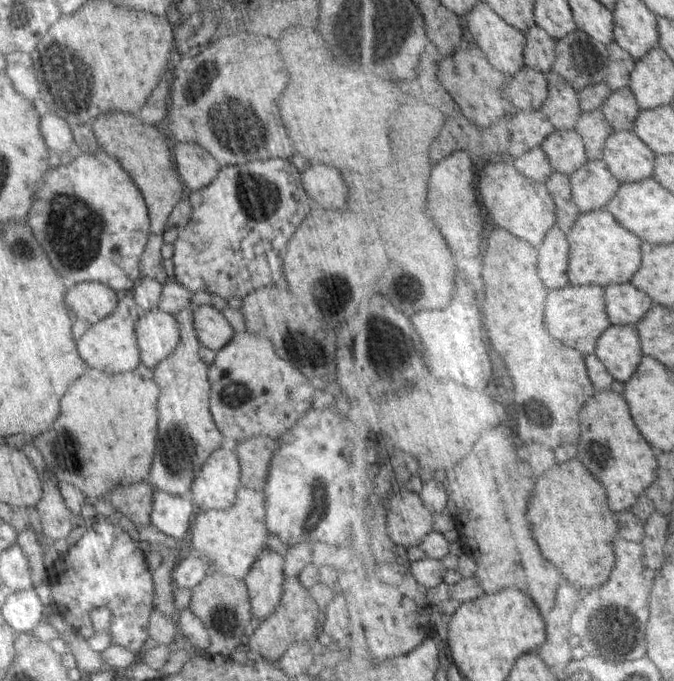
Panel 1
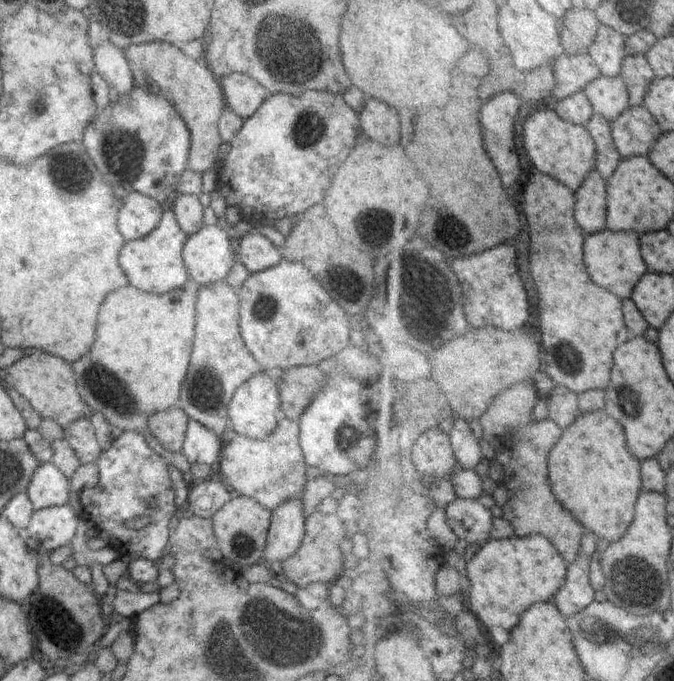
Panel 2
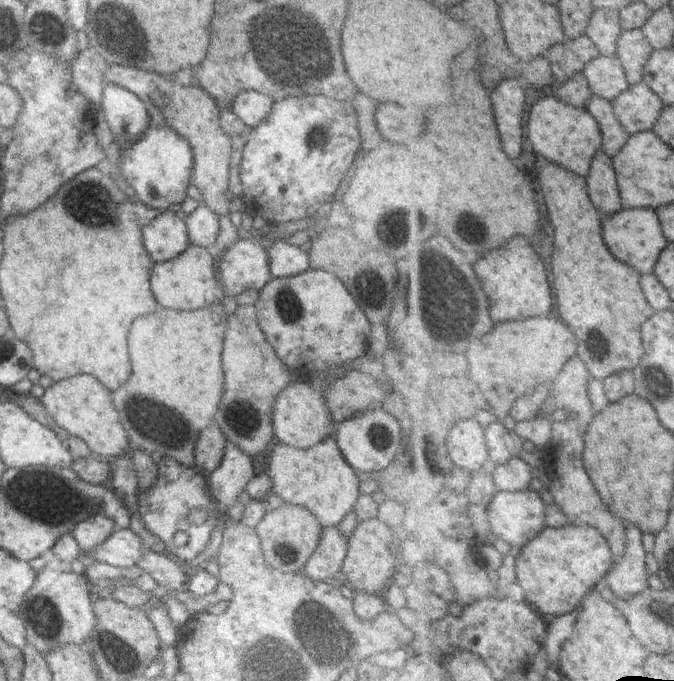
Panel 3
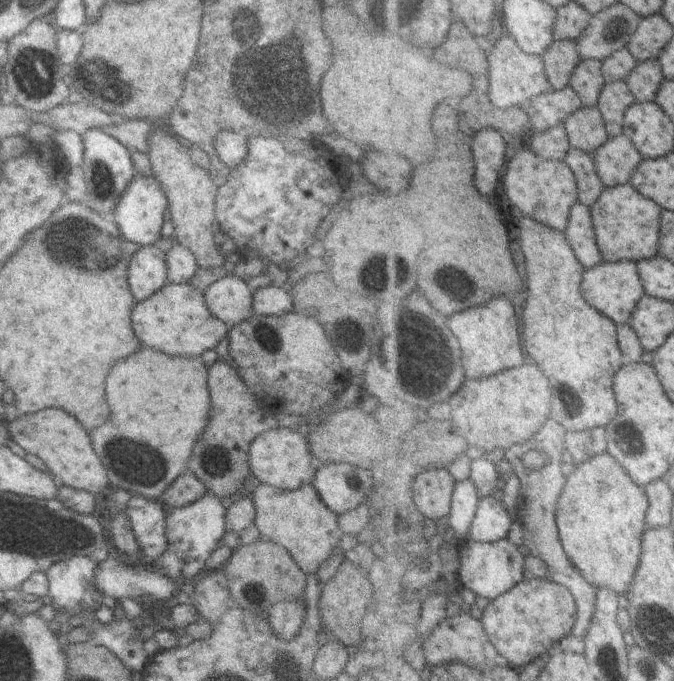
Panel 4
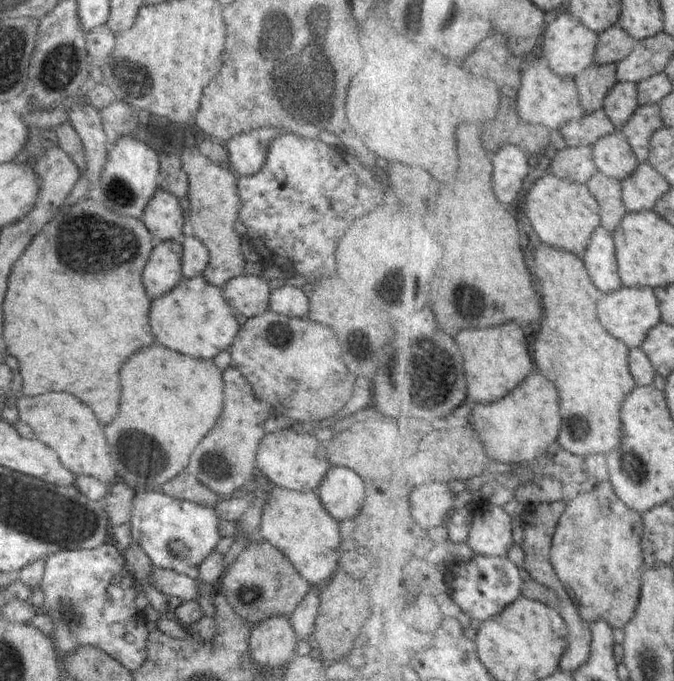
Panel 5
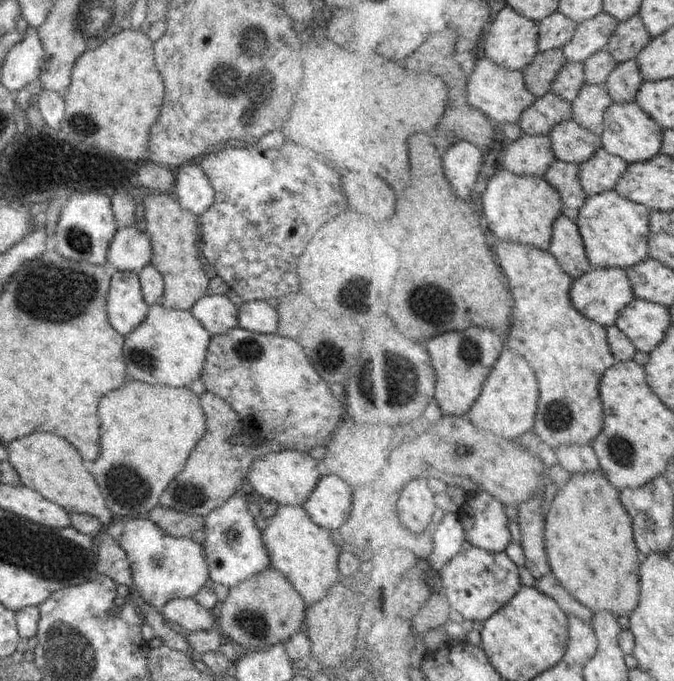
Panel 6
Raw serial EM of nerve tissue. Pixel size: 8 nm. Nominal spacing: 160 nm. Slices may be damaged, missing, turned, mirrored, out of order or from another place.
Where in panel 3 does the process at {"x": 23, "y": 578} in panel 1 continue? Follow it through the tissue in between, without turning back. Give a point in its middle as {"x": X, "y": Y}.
{"x": 93, "y": 531}

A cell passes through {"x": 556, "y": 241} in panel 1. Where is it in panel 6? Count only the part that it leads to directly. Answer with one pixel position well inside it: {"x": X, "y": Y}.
{"x": 568, "y": 244}

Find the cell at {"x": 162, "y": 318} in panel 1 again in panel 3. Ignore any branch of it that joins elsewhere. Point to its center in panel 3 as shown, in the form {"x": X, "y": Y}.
{"x": 244, "y": 265}

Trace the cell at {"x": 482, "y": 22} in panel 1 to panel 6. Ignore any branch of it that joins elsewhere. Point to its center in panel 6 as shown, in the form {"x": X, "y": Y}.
{"x": 513, "y": 41}

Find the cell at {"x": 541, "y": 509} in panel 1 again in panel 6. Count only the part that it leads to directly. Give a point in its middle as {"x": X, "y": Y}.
{"x": 592, "y": 538}

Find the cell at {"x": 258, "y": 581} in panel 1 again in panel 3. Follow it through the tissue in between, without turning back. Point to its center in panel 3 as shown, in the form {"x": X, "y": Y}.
{"x": 328, "y": 560}

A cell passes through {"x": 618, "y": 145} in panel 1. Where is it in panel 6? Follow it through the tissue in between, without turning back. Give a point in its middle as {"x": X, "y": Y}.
{"x": 631, "y": 133}

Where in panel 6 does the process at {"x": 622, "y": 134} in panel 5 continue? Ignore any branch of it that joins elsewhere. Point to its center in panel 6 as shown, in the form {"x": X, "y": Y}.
{"x": 575, "y": 143}

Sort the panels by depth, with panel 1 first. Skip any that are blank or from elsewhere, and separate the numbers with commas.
1, 2, 3, 4, 5, 6

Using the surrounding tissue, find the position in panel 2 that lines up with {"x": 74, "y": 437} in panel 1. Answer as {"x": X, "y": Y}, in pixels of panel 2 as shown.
{"x": 102, "y": 351}

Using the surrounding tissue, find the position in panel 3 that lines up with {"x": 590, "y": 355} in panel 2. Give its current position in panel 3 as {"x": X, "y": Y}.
{"x": 617, "y": 330}

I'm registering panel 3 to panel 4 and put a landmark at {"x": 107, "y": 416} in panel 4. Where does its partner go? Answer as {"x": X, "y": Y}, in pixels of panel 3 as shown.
{"x": 132, "y": 381}

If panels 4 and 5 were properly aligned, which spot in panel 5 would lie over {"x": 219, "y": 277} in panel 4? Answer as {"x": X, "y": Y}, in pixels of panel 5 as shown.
{"x": 236, "y": 273}

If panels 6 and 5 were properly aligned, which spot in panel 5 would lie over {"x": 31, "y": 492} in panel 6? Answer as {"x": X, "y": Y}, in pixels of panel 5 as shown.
{"x": 44, "y": 450}

